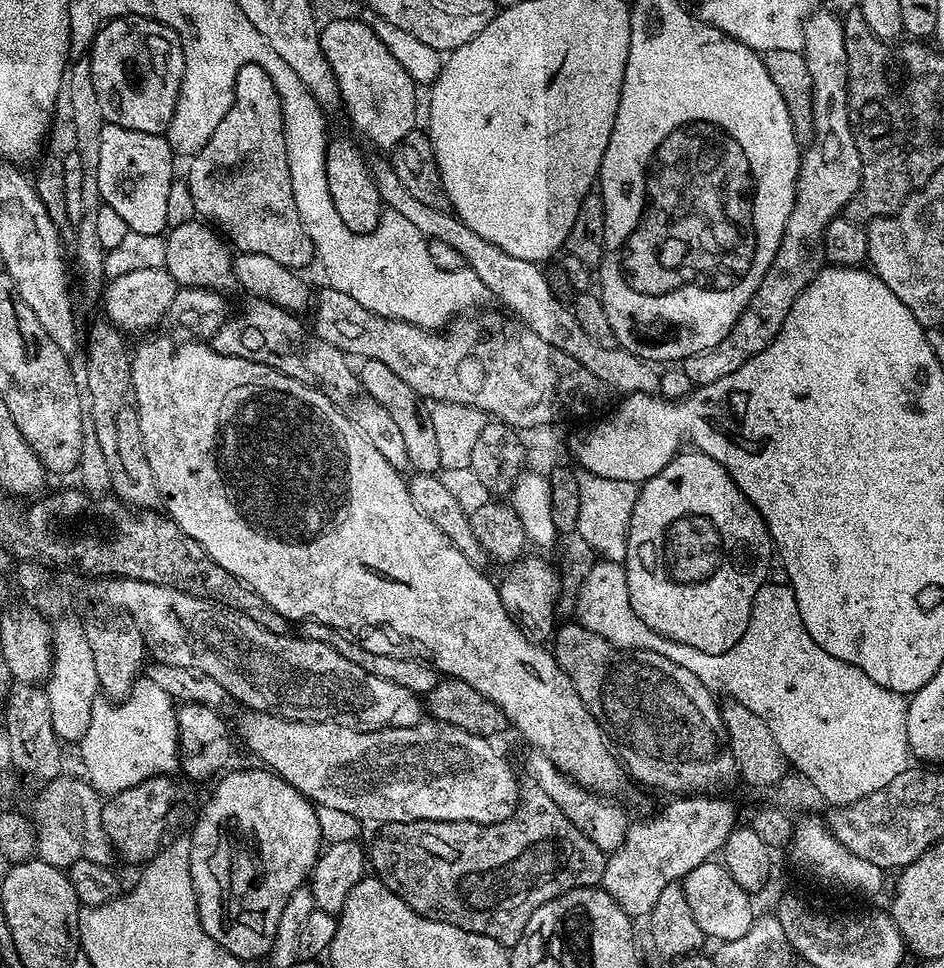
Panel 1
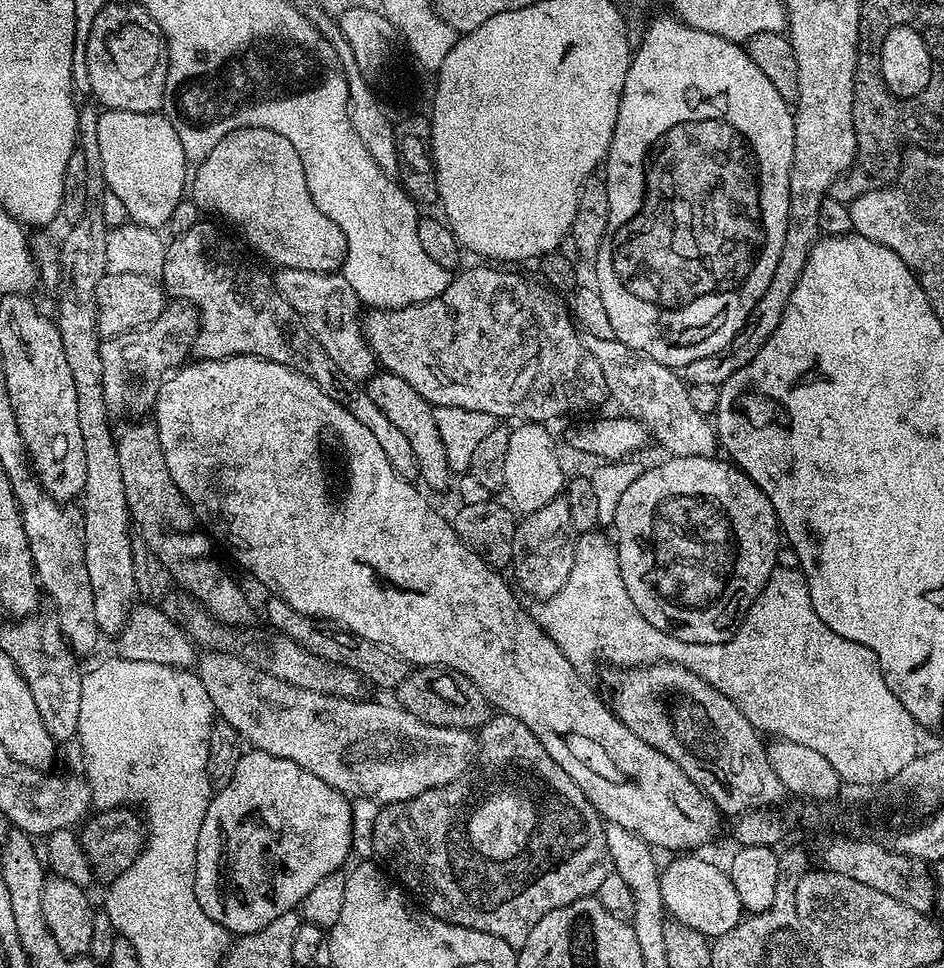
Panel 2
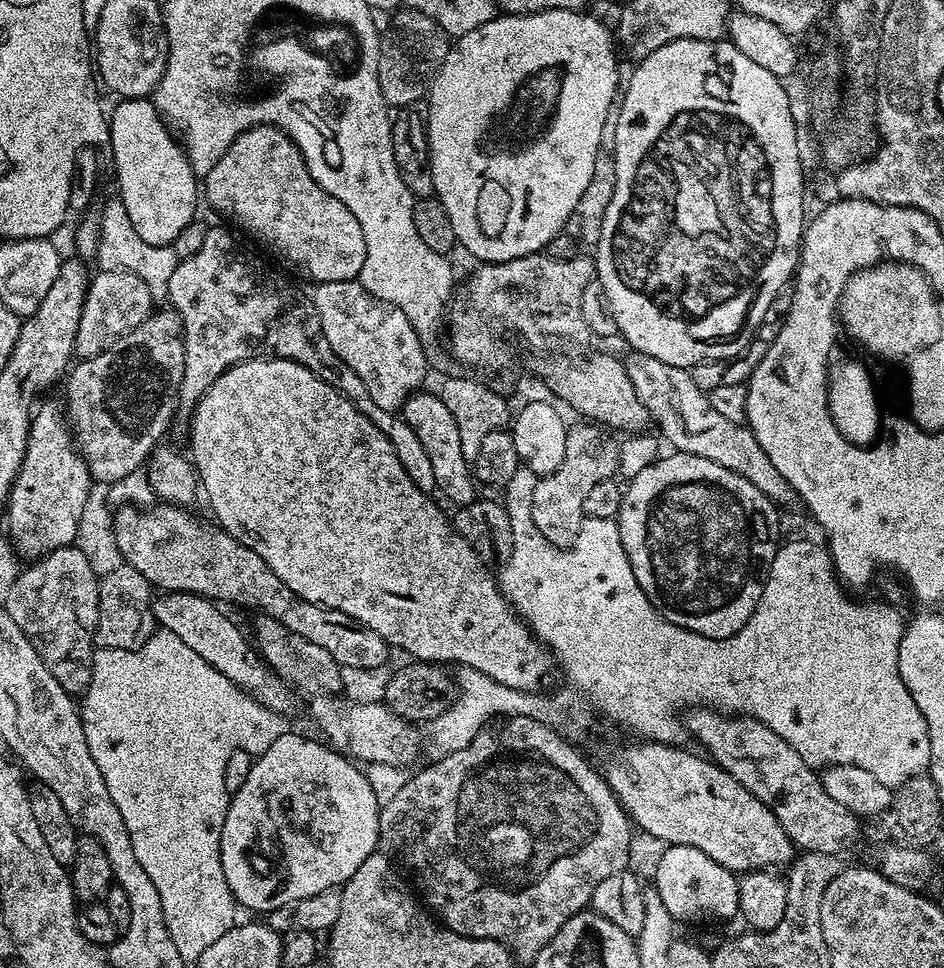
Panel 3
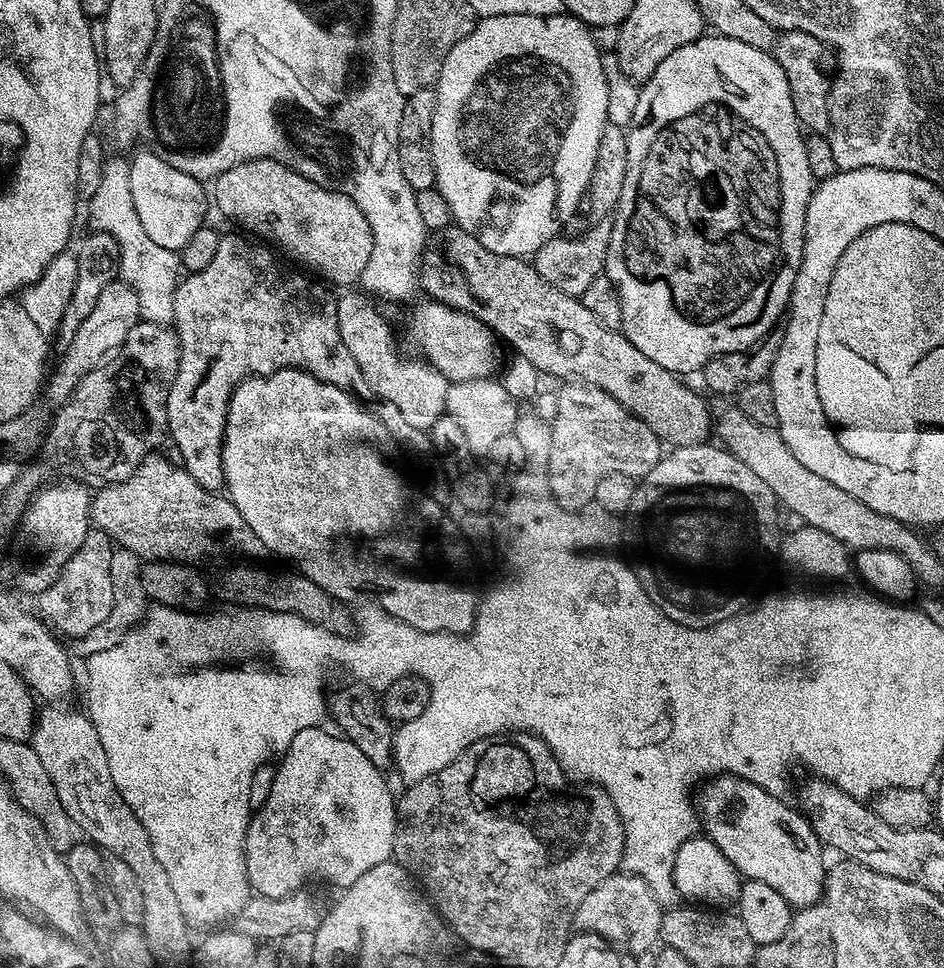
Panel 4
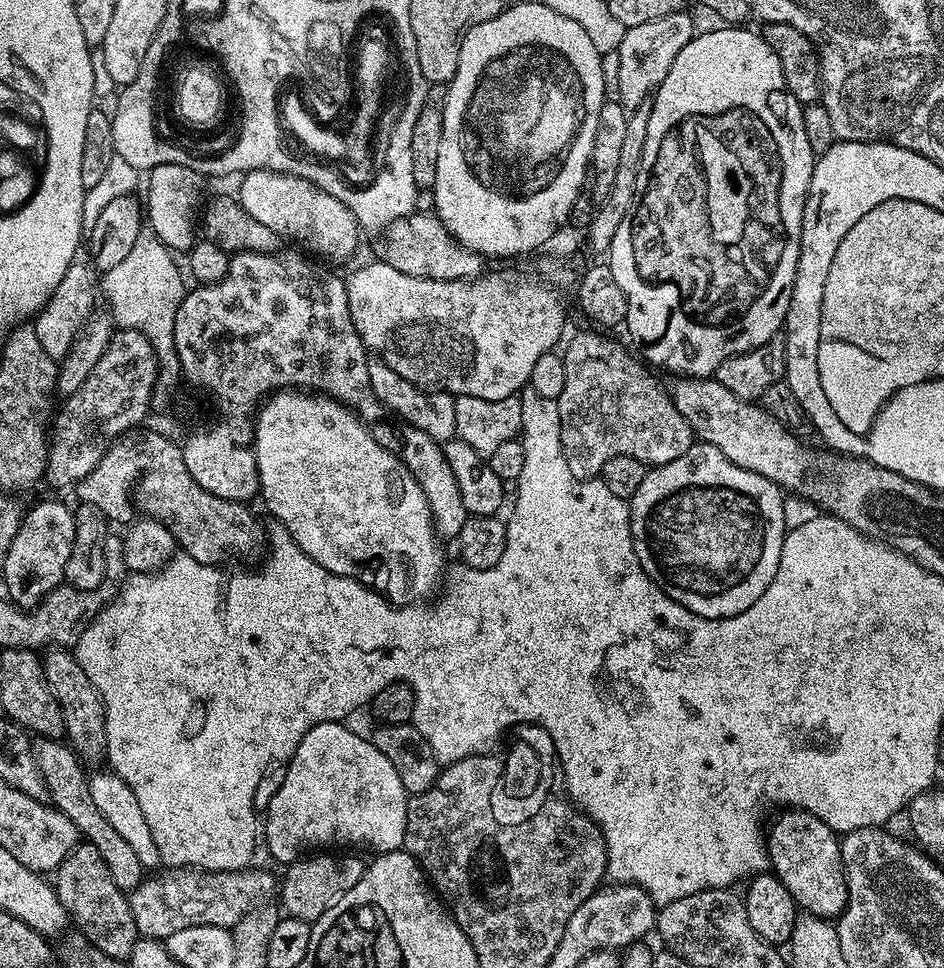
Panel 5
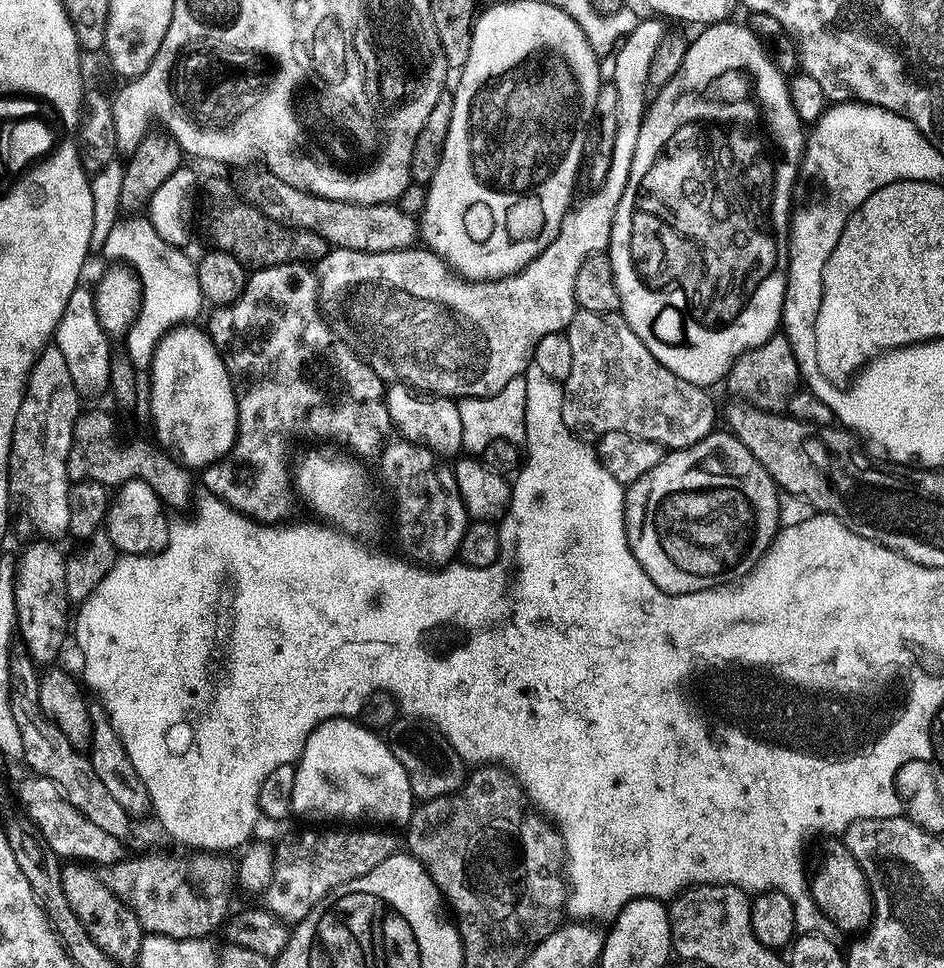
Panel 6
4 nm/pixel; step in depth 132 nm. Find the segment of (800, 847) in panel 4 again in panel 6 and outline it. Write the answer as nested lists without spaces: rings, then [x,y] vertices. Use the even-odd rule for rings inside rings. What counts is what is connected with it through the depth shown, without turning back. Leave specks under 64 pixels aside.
[[[832,838],[816,873],[810,876],[812,903],[826,918],[830,918],[833,929],[860,934],[872,923],[872,891],[868,888],[868,879],[862,874],[854,854],[839,839]]]

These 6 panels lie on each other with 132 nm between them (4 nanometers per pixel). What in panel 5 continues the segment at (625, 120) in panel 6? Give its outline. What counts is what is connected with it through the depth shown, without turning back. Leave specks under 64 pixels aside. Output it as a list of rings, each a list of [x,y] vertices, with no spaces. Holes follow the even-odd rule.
[[[681,10],[662,14],[662,18],[654,18],[654,22],[642,22],[642,26],[634,26],[625,31],[616,59],[616,84],[620,87],[619,99],[625,109],[637,108],[644,100],[649,99],[660,87],[660,83],[668,78],[668,71],[674,66],[674,58],[678,58],[678,50],[686,46],[692,37],[697,35],[698,27]]]

